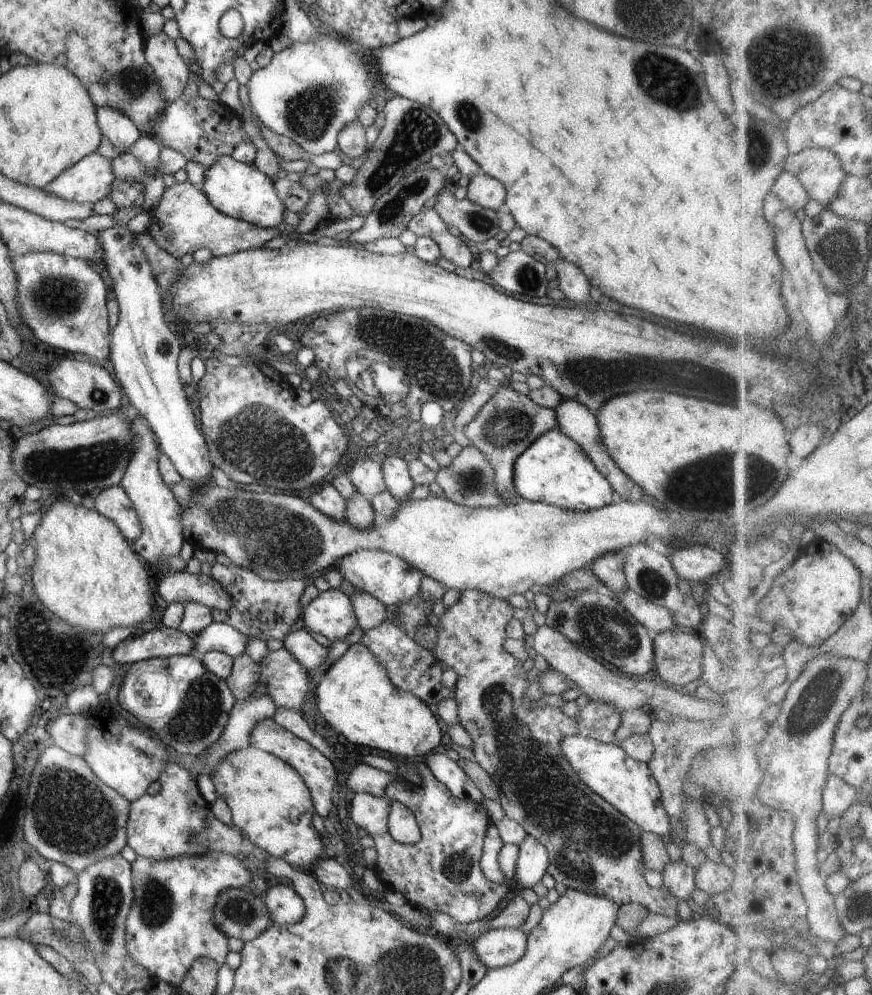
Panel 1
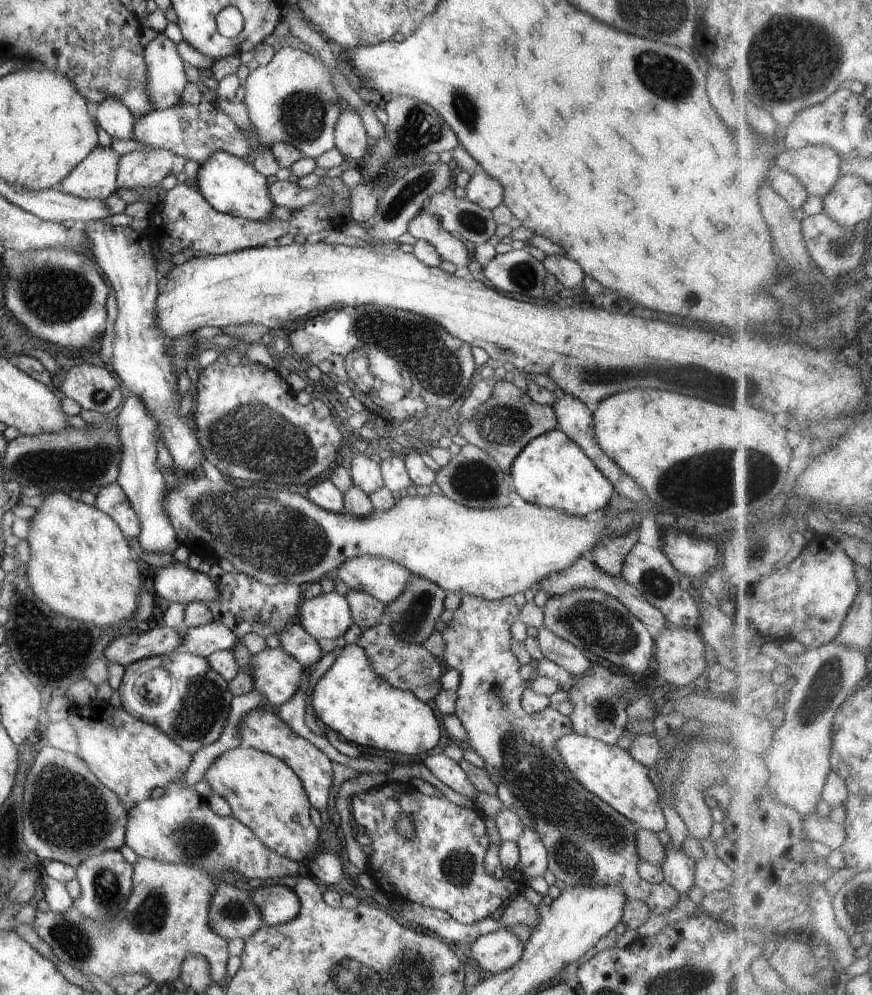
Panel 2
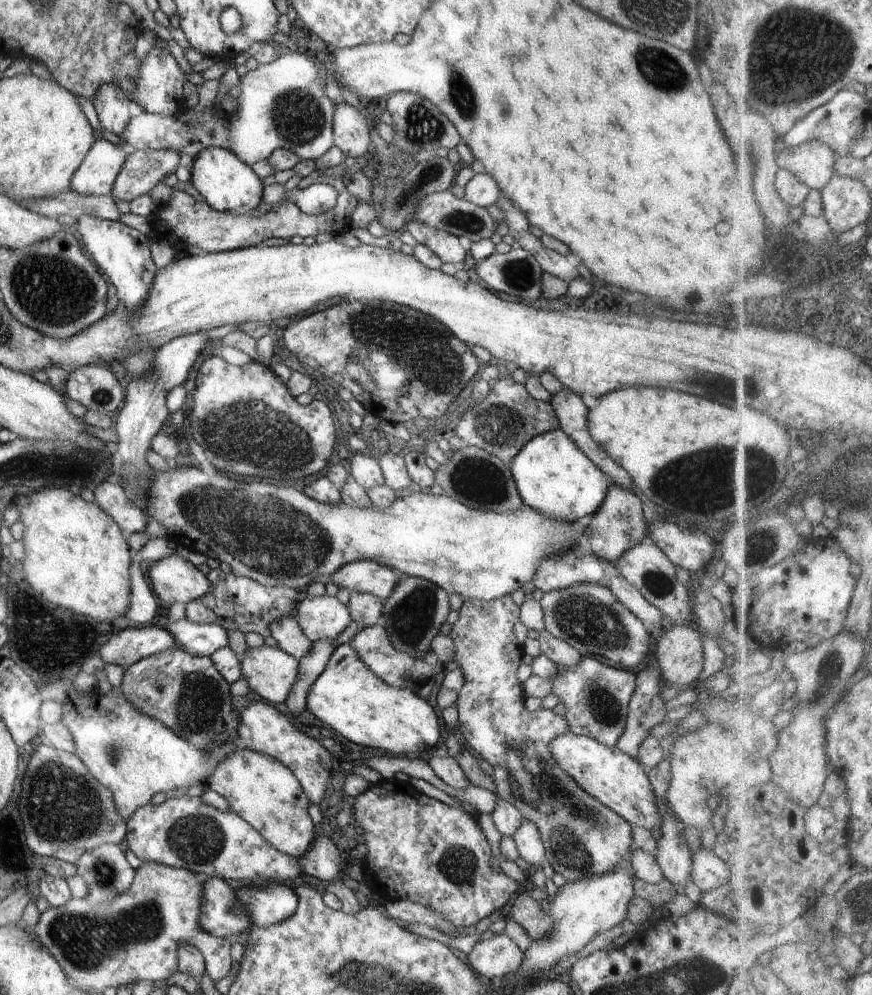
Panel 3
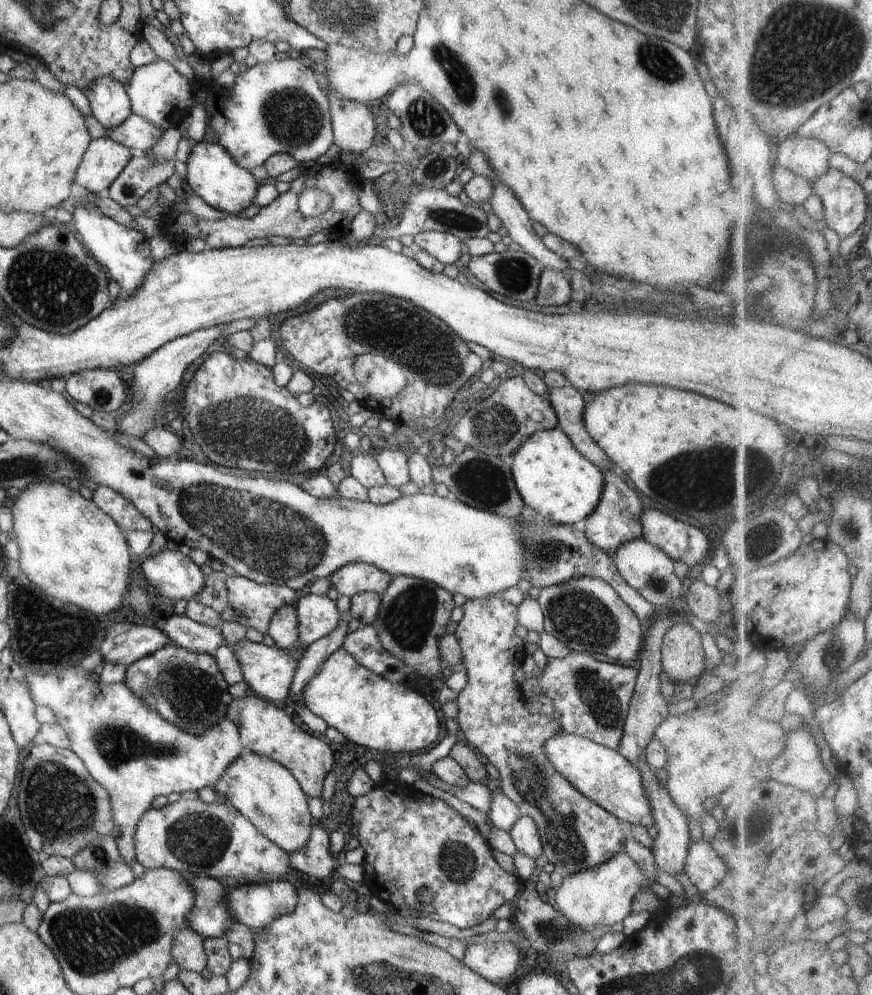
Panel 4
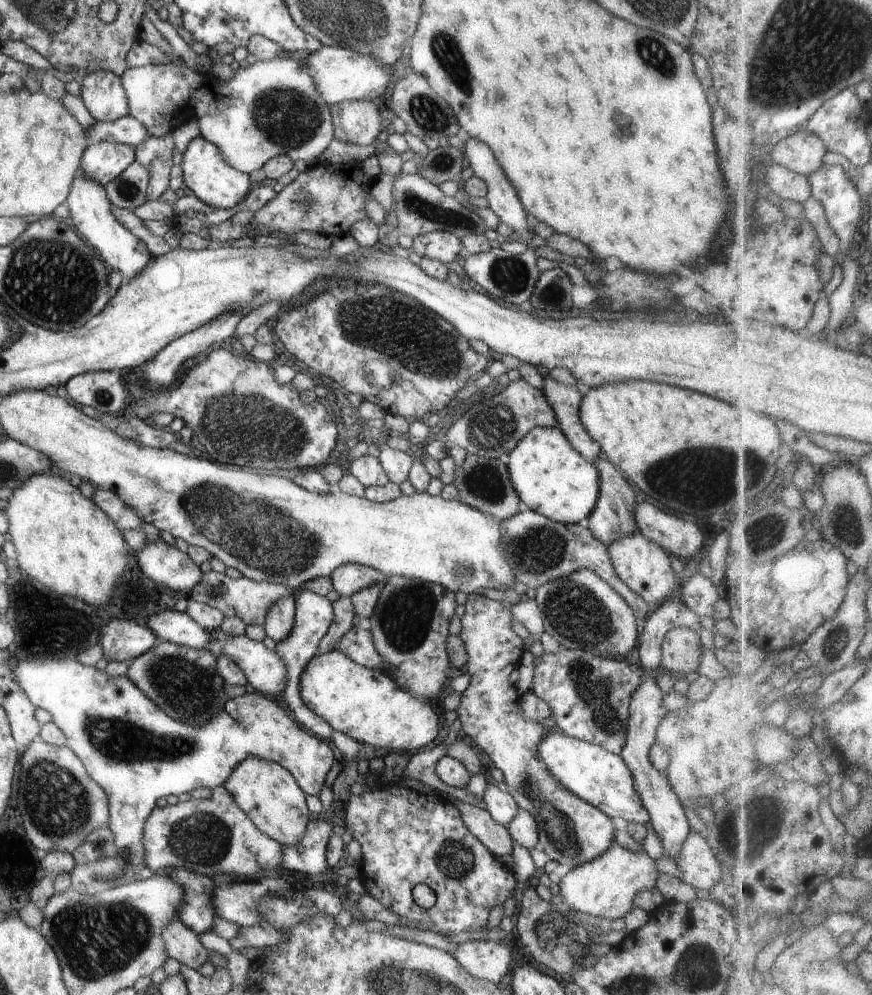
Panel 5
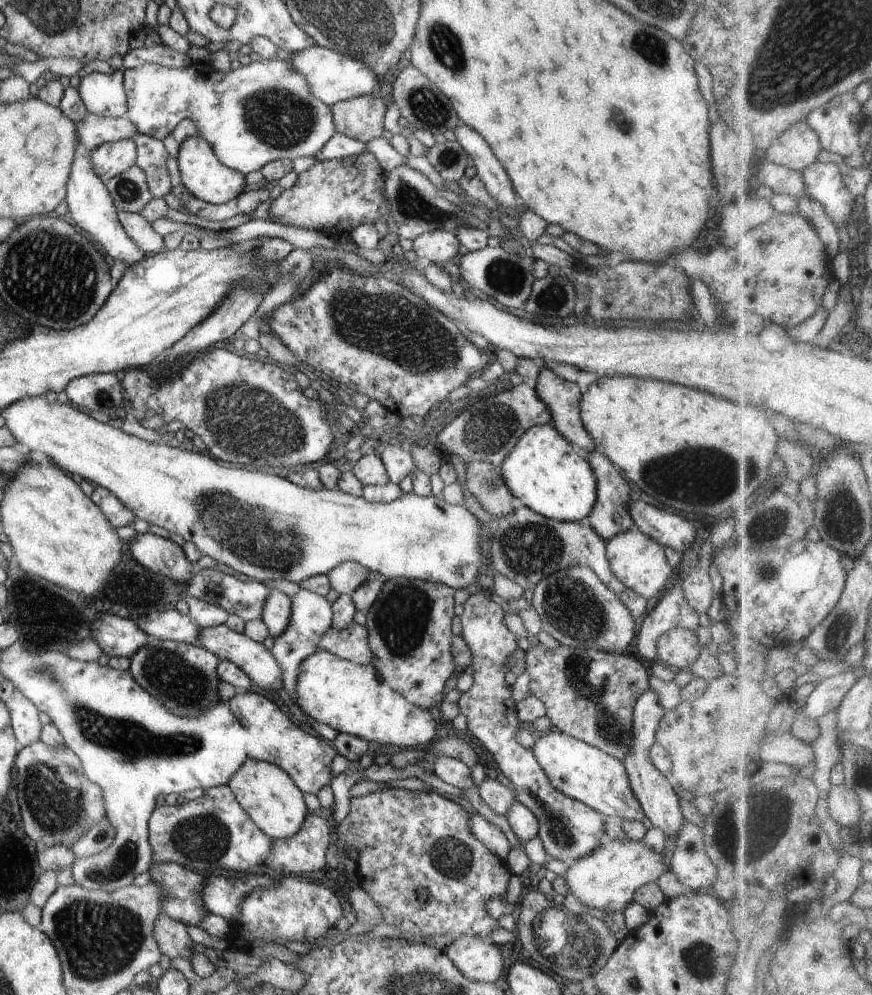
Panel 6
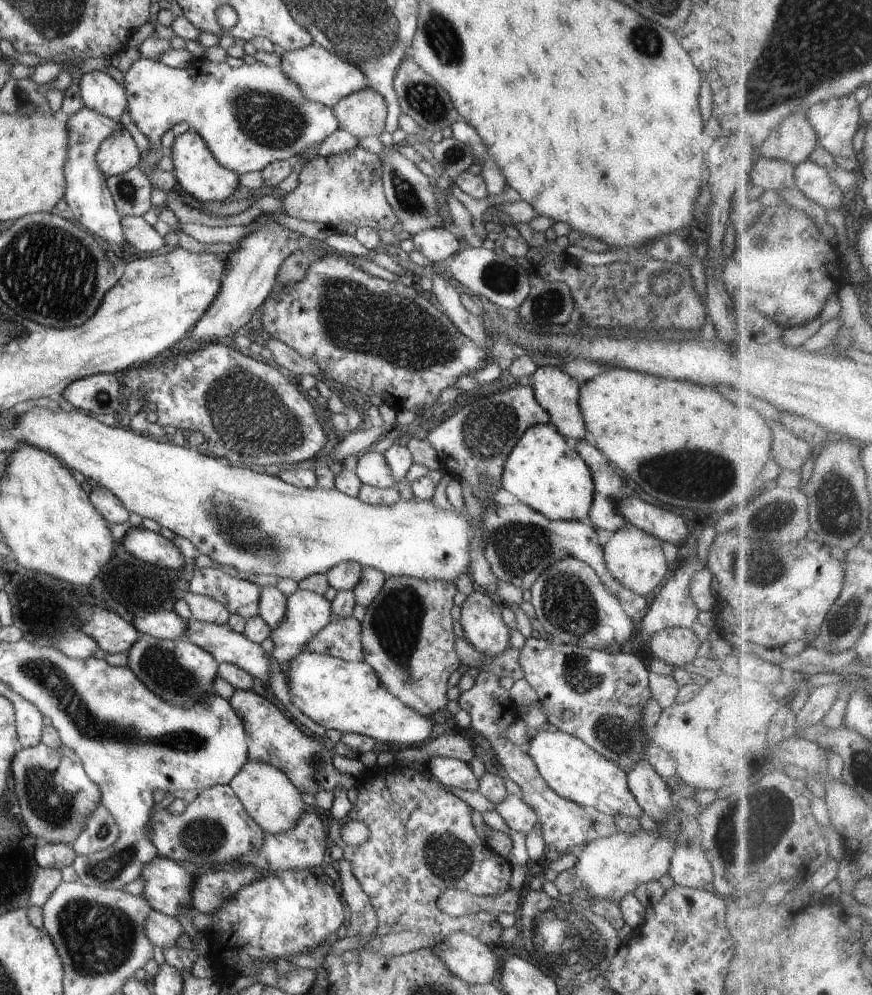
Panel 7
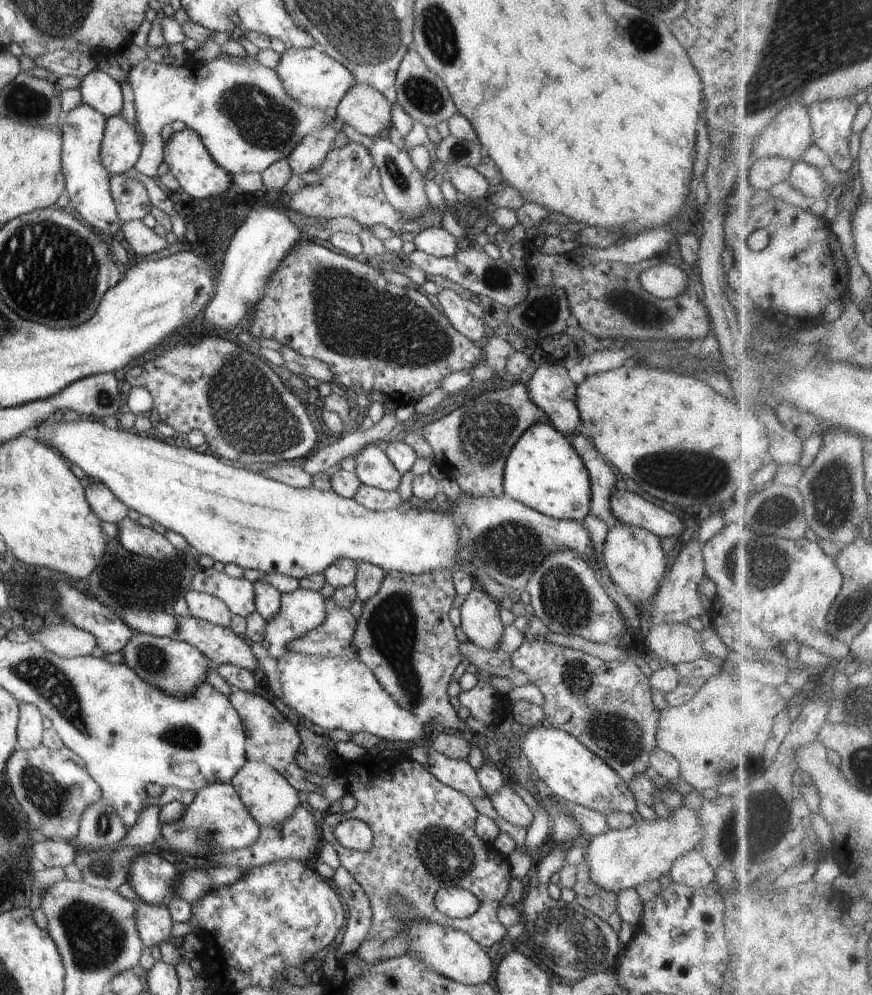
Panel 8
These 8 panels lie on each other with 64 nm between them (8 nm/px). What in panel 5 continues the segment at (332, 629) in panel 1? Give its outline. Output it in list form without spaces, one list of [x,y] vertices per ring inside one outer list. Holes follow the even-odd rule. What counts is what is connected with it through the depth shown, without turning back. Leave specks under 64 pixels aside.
[[[301,589],[295,595],[295,621],[291,635],[286,642],[280,642],[276,645],[275,651],[282,656],[283,663],[287,668],[286,686],[283,690],[286,704],[288,704],[296,722],[302,724],[304,728],[308,728],[312,734],[321,736],[324,740],[332,738],[333,728],[317,714],[314,714],[300,698],[299,680],[303,674],[305,666],[309,660],[315,656],[316,649],[319,648],[319,642],[324,638],[326,632],[334,620],[333,604],[325,597],[318,593],[310,592],[306,589]]]

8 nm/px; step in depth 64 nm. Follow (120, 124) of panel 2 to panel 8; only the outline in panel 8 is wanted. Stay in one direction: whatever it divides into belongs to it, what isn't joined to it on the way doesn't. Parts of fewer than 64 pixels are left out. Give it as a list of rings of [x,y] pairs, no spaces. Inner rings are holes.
[[[94,69],[82,77],[80,98],[106,118],[121,113],[123,90],[120,84],[102,69]]]

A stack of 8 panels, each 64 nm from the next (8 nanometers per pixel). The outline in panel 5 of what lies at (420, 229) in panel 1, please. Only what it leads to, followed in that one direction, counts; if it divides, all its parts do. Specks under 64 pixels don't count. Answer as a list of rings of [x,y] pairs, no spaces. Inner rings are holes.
[[[432,231],[417,236],[413,240],[410,251],[416,252],[420,257],[434,259],[454,266],[458,258],[458,252],[462,247],[463,244],[456,235],[446,231]]]

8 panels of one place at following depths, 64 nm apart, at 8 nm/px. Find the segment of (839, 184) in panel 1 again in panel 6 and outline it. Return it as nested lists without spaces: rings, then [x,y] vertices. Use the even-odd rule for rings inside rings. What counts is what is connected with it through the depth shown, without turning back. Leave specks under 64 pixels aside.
[[[806,118],[794,123],[763,154],[765,160],[804,172],[820,161],[824,148],[820,133]]]

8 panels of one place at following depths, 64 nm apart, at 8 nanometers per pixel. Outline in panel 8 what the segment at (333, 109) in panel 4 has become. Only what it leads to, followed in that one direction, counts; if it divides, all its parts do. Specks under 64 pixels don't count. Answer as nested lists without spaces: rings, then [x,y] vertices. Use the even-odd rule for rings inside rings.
[[[356,83],[335,108],[338,120],[366,136],[387,131],[391,124],[391,102],[373,86]]]

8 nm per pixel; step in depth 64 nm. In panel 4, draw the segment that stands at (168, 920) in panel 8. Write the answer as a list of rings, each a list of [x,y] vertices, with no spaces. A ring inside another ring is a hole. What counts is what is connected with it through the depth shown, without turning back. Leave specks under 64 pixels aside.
[[[186,927],[174,931],[171,953],[180,969],[201,973],[207,966],[207,954],[203,945],[203,936]]]

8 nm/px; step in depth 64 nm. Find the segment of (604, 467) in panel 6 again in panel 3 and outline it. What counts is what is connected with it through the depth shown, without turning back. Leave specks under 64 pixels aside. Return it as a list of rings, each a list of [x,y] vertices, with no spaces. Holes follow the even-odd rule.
[[[609,483],[603,504],[592,514],[592,520],[585,528],[583,534],[588,550],[602,557],[604,560],[615,562],[624,551],[640,543],[647,534],[647,526],[642,513],[642,502],[634,491],[619,487],[619,484]]]

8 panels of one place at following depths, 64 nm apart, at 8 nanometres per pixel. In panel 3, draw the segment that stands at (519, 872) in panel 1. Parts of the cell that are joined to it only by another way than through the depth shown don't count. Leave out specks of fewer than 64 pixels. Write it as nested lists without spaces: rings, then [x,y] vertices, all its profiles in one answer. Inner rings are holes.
[[[523,819],[511,837],[516,843],[519,856],[530,863],[528,870],[531,867],[544,868],[548,864],[545,860],[546,847],[542,842],[538,827],[534,823]]]

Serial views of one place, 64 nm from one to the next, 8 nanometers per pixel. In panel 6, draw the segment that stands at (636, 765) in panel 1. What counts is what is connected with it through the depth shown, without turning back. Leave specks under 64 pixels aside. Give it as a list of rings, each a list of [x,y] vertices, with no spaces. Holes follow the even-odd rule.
[[[558,730],[536,735],[531,747],[538,764],[545,770],[550,784],[572,800],[577,800],[602,816],[619,816],[621,820],[644,820],[645,814],[634,796],[629,778],[621,760],[590,746],[582,740]]]

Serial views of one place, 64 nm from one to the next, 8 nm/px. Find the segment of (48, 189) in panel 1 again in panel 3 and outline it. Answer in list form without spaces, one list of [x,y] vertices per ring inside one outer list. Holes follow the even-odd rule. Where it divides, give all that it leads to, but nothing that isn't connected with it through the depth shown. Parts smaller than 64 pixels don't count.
[[[111,137],[97,138],[86,153],[82,164],[76,169],[71,178],[71,189],[81,195],[110,194],[118,173],[122,170],[129,151]]]

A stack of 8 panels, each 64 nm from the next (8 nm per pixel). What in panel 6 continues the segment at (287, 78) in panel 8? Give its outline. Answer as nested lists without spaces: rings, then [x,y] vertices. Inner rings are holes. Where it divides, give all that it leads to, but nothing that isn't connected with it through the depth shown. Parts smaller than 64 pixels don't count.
[[[314,45],[303,51],[295,51],[288,62],[296,72],[305,76],[310,92],[328,106],[374,93],[382,82],[377,74],[374,74],[374,71],[363,62],[320,45]]]

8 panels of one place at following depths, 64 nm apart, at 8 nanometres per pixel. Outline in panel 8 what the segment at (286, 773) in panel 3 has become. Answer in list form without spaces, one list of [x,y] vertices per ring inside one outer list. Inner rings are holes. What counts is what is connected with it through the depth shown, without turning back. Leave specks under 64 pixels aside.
[[[246,761],[231,778],[231,783],[252,818],[260,826],[274,826],[281,823],[301,806],[298,791],[292,788],[280,773],[264,763]]]

